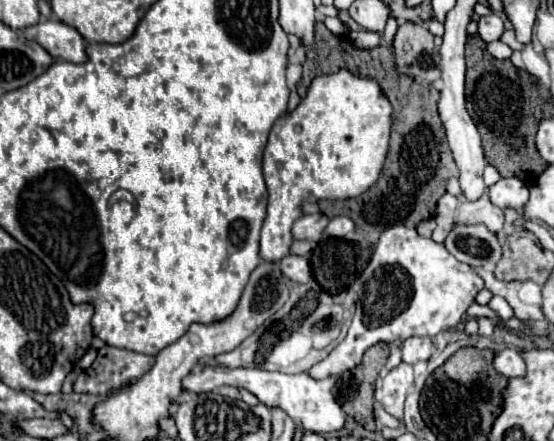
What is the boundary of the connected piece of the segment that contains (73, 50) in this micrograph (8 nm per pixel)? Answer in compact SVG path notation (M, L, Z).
M47 19L23 31L29 39L37 41L53 59L63 59L71 63L83 63L85 57L85 39L77 33L77 29L57 21Z

